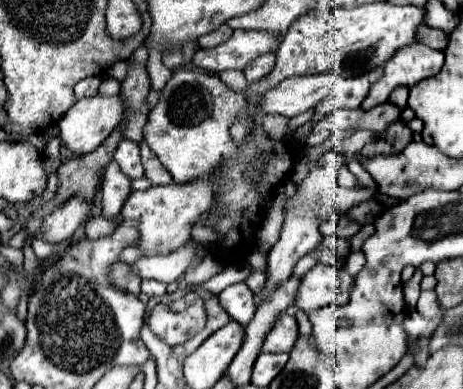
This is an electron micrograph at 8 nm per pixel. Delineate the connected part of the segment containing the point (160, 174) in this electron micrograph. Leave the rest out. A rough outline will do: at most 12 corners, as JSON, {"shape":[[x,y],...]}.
{"shape":[[141,141],[145,177],[153,185],[173,183],[167,169]]}

